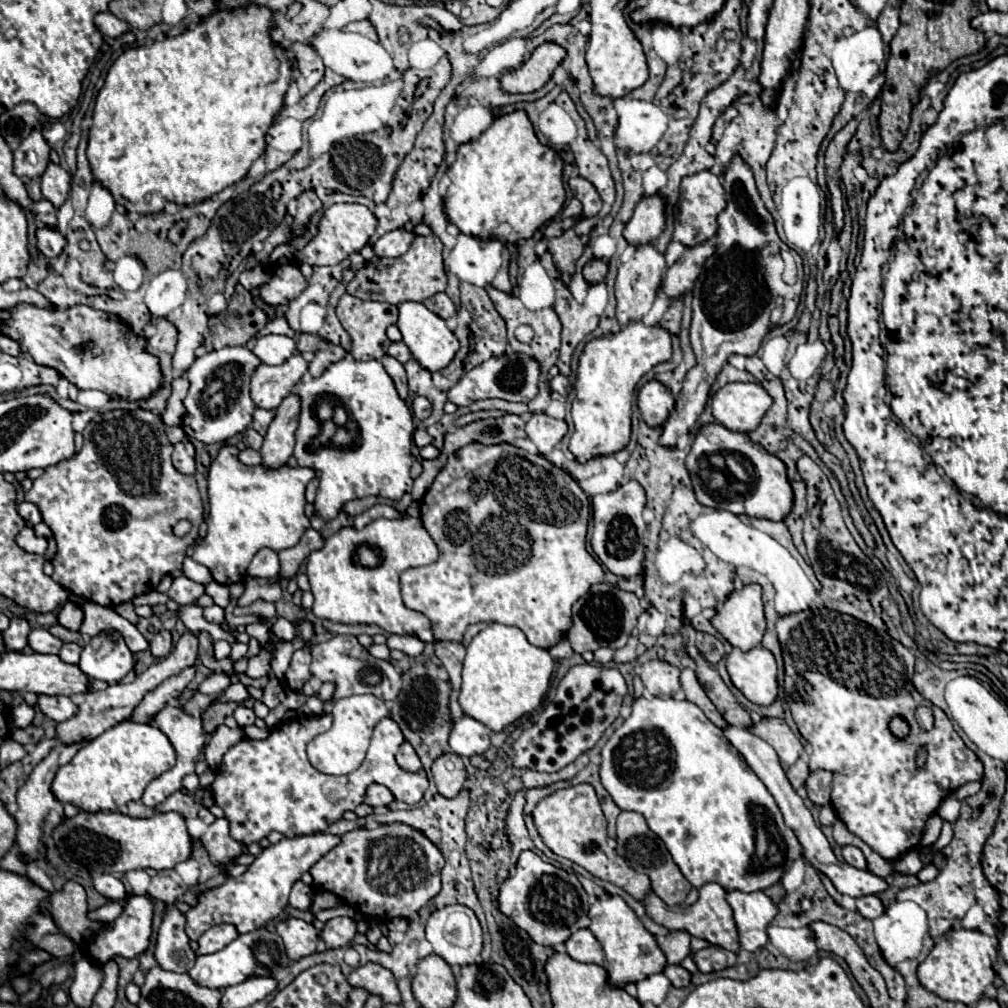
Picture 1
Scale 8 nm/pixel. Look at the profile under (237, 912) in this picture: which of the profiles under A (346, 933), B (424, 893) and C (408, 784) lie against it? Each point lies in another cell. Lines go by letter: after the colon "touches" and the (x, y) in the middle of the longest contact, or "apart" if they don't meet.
A: apart
B: touches (324, 853)
C: touches (303, 835)

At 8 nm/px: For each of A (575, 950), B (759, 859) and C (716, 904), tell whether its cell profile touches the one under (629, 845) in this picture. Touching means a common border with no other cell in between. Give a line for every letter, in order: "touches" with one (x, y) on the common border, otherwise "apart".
A: apart
B: touches (664, 844)
C: touches (664, 901)

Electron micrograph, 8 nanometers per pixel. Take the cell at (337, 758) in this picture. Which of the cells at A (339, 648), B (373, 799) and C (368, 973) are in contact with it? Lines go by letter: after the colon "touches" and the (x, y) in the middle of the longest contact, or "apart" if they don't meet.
A: touches (362, 694)
B: apart
C: apart

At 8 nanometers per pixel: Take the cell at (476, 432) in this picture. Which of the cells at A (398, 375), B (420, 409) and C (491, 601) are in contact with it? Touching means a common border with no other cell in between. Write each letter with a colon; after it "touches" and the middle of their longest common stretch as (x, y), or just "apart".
A: apart
B: apart
C: touches (477, 444)

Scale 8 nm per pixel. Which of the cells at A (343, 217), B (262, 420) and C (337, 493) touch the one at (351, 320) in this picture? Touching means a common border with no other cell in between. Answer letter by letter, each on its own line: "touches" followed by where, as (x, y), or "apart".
A: apart
B: apart
C: touches (363, 360)

